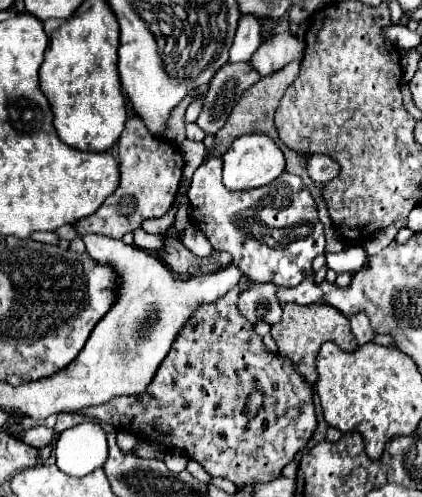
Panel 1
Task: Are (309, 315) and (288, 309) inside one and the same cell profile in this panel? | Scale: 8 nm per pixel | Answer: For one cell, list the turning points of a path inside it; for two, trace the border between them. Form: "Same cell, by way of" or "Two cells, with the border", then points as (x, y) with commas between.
Same cell, by way of (299, 315)

